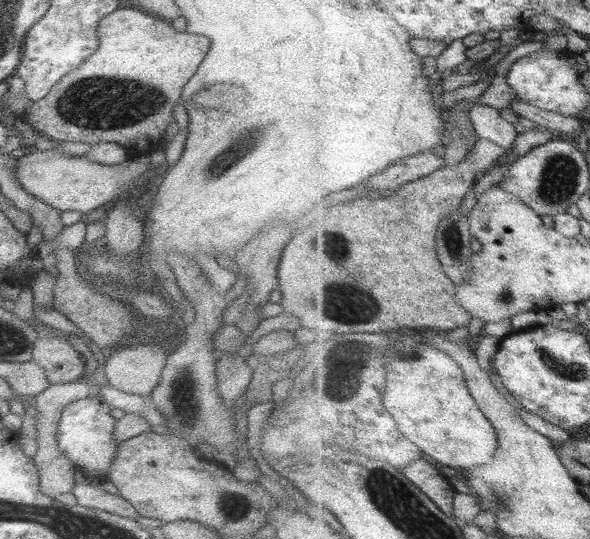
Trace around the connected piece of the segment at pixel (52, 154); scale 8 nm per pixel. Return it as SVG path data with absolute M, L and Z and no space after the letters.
M32 148L18 161L16 180L22 183L22 187L28 193L55 209L77 210L84 216L98 206L117 198L121 195L122 188L126 188L132 180L136 180L149 169L148 165L137 162L133 157L124 164L102 165L91 161L86 156L72 156L56 152L54 149Z

